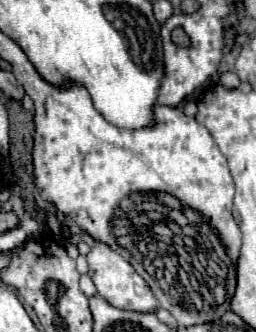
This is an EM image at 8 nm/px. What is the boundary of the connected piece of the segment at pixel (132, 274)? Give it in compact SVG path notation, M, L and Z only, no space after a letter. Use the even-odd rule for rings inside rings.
M96 242L92 246L92 250L88 254L88 264L90 264L88 276L92 278L98 294L102 298L108 298L108 302L112 302L112 306L116 306L120 310L136 310L136 312L156 312L158 310L158 300L154 298L150 286L130 266L130 262L126 262L120 254L116 254L106 244Z

